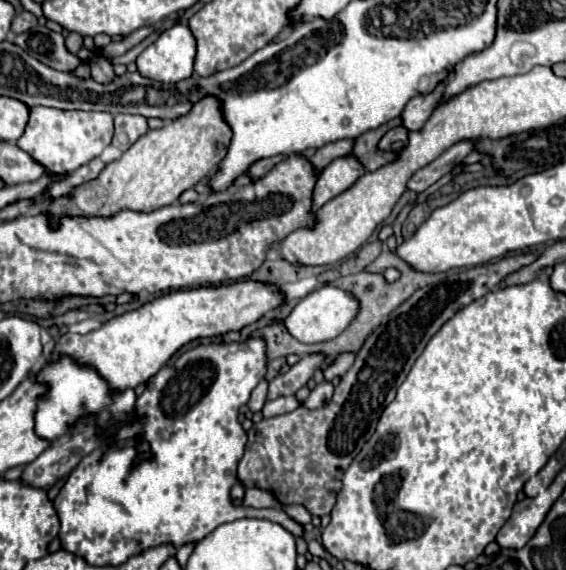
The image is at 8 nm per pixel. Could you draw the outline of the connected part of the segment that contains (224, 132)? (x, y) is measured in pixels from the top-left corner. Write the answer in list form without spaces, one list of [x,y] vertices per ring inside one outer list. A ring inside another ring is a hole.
[[[204,97],[202,101],[198,101],[192,107],[192,111],[188,115],[178,117],[174,121],[166,121],[162,129],[150,129],[128,151],[124,151],[124,155],[118,161],[106,165],[96,179],[78,185],[72,193],[56,197],[42,211],[48,215],[52,227],[60,227],[60,219],[64,215],[68,215],[68,217],[112,217],[112,215],[126,211],[126,209],[130,209],[130,211],[154,211],[154,209],[172,205],[180,199],[180,195],[184,191],[192,189],[198,181],[210,177],[216,171],[216,165],[224,159],[224,155],[228,151],[230,139],[232,139],[232,131],[230,131],[230,127],[226,127],[226,123],[222,119],[222,109],[220,109],[218,99]]]

